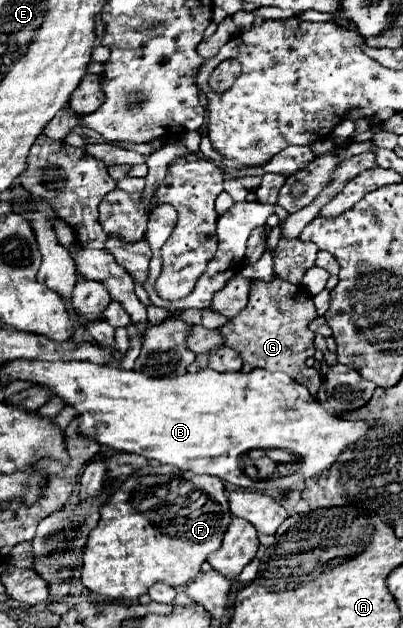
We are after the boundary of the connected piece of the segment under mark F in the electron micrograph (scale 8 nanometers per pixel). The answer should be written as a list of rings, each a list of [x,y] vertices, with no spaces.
[[[161,464],[139,468],[123,484],[103,504],[99,524],[89,532],[83,548],[81,582],[91,592],[133,602],[155,582],[185,586],[201,572],[205,558],[229,580],[237,578],[255,558],[259,550],[257,530],[247,520],[231,516],[227,492],[219,478],[195,476]]]

